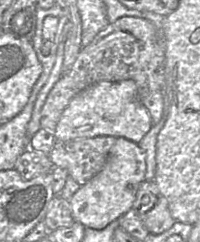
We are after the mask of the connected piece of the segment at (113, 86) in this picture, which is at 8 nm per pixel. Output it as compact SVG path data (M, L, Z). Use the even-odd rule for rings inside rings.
M133 80L99 81L70 100L55 127L54 137L57 141L69 141L79 138L113 136L123 137L137 144L151 126L151 117L138 97L137 86Z

